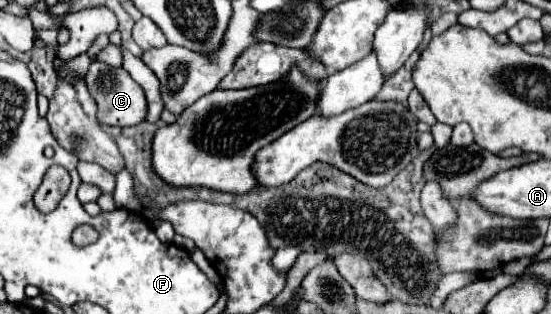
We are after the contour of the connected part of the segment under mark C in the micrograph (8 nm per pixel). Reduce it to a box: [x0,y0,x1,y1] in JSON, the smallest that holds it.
[85,62,147,126]

